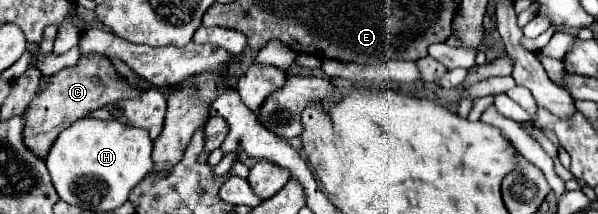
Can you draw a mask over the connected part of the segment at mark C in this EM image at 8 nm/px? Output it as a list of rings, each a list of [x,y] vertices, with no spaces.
[[[82,56],[76,66],[64,68],[64,70],[52,74],[48,78],[48,88],[44,88],[44,92],[40,92],[24,110],[24,114],[22,114],[22,118],[24,118],[24,144],[28,144],[28,148],[32,148],[32,152],[36,152],[36,156],[46,158],[46,154],[50,152],[58,134],[64,128],[68,128],[72,122],[88,116],[90,112],[94,112],[110,102],[132,98],[138,94],[140,92],[128,88],[126,82],[122,84],[122,80],[116,74],[116,68],[112,66],[112,62],[108,58]]]

